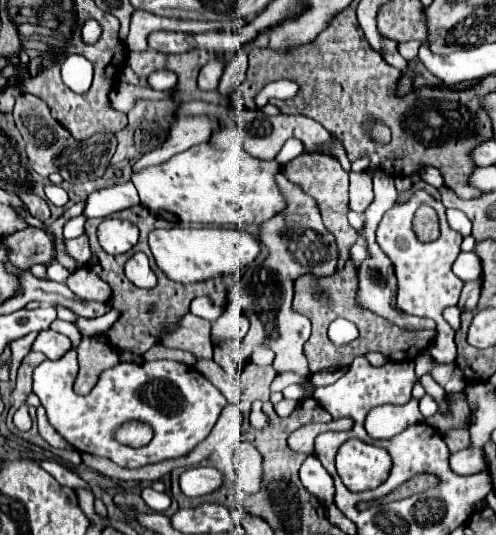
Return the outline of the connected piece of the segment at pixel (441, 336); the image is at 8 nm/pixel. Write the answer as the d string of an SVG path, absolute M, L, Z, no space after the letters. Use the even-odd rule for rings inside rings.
M418 189L411 195L409 201L401 203L401 205L393 205L381 219L379 227L377 227L377 243L383 249L383 253L393 261L395 265L395 273L397 273L397 281L399 281L399 293L397 293L397 307L403 313L409 315L419 315L419 317L431 317L433 321L437 321L437 339L433 341L433 345L429 347L429 355L439 361L439 363L453 363L457 357L457 349L455 349L455 331L449 327L449 323L443 319L443 309L457 305L461 289L463 289L463 281L451 271L453 261L457 259L457 255L461 253L461 241L463 237L453 231L447 223L445 217L445 207L441 201L435 201L427 191ZM421 203L431 205L437 213L439 213L439 221L441 221L441 237L435 243L419 243L411 221L413 221L413 213L417 211L417 207Z

